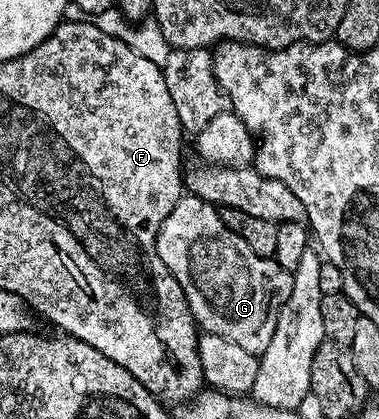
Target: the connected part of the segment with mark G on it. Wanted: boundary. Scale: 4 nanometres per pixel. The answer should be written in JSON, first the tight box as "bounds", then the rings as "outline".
{"bounds":[155,196,291,355],"outline":[[[194,196],[180,198],[169,216],[157,227],[155,251],[177,284],[181,284],[191,315],[200,331],[225,336],[225,340],[233,340],[233,344],[245,348],[245,352],[257,355],[269,348],[281,303],[291,291],[291,274],[281,269],[274,258],[257,256],[257,252],[253,252],[253,248],[249,248],[241,236],[237,236],[224,224],[222,213],[212,203]]]}

